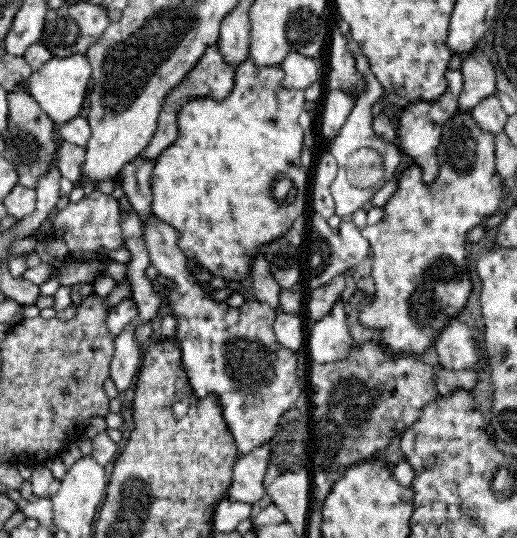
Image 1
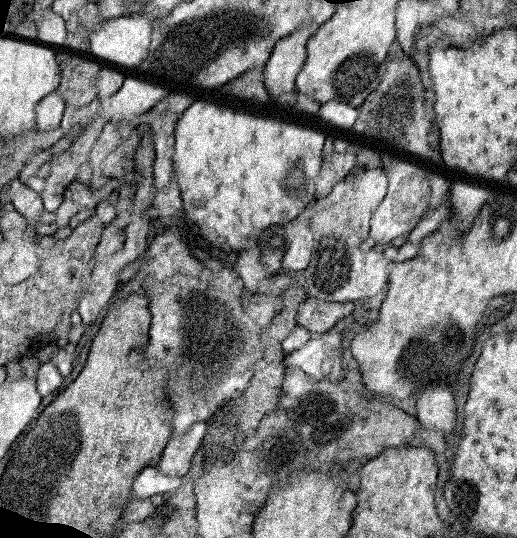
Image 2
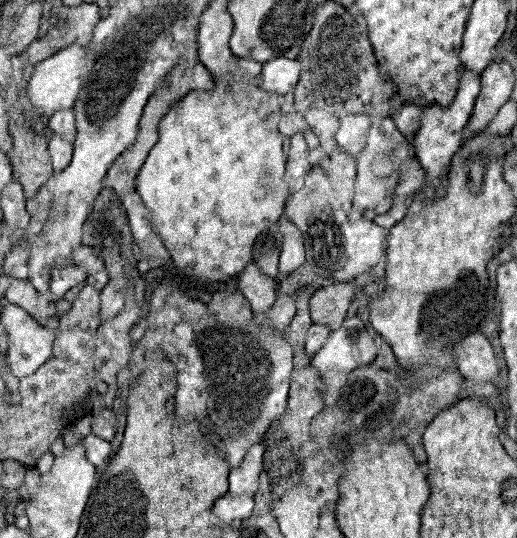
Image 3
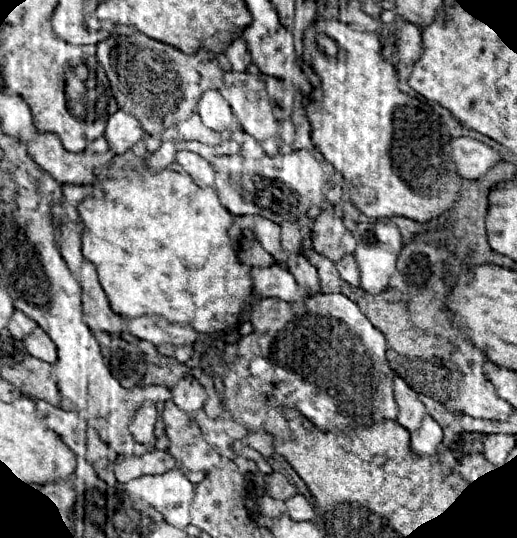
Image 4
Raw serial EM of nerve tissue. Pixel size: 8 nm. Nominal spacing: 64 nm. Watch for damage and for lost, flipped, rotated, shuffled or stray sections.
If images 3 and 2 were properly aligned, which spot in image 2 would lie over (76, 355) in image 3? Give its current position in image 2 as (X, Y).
(61, 280)

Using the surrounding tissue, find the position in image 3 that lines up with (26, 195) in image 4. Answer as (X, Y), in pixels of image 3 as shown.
(168, 42)

